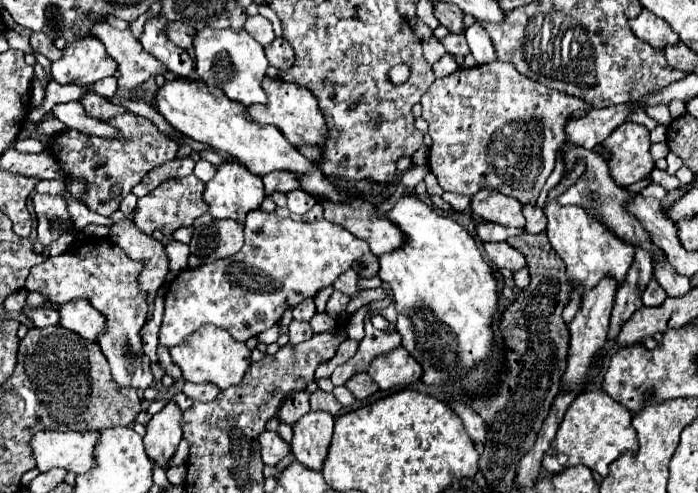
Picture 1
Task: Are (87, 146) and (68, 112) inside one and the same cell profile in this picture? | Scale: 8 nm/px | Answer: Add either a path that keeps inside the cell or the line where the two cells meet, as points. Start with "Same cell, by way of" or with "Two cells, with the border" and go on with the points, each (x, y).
Two cells, with the border (68, 128), (90, 136), (118, 139), (121, 137), (121, 132), (118, 132), (118, 129), (114, 128), (109, 122)

